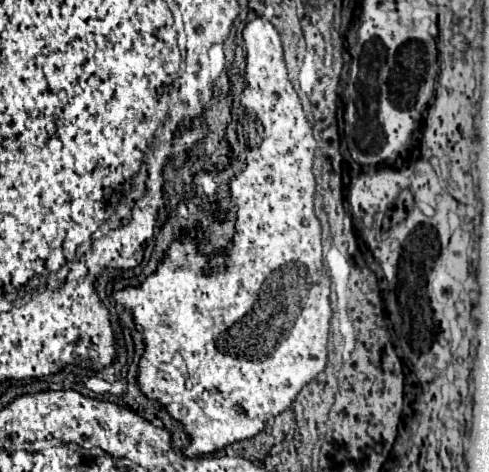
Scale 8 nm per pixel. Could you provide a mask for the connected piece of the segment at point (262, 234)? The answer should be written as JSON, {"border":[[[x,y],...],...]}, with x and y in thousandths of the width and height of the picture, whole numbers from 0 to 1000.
{"border":[[[519,38],[515,47],[503,51],[499,59],[499,97],[503,97],[503,144],[499,144],[499,169],[503,169],[503,191],[495,195],[491,225],[495,225],[495,250],[483,258],[483,284],[487,301],[499,309],[503,322],[503,347],[499,356],[470,381],[470,415],[474,428],[483,432],[483,475],[479,475],[479,500],[474,500],[474,530],[470,538],[413,538],[409,530],[409,504],[393,504],[389,492],[380,492],[376,508],[356,508],[348,525],[335,534],[331,555],[323,559],[319,576],[299,585],[299,593],[286,606],[258,606],[249,614],[233,614],[229,631],[270,665],[278,703],[290,708],[294,720],[294,750],[286,758],[286,788],[282,788],[282,822],[286,831],[331,856],[344,877],[364,890],[376,903],[376,915],[384,919],[384,945],[372,953],[380,966],[397,962],[429,962],[462,949],[466,941],[515,928],[540,911],[540,898],[548,881],[569,881],[609,839],[609,831],[630,814],[638,801],[646,801],[650,788],[667,780],[667,729],[671,729],[671,686],[675,686],[675,589],[658,564],[658,483],[654,470],[642,453],[642,407],[646,407],[646,386],[638,369],[638,339],[646,322],[646,297],[638,284],[638,267],[626,254],[618,216],[597,186],[577,119],[577,85],[569,64],[560,64],[560,51],[540,42],[540,38]]]}

